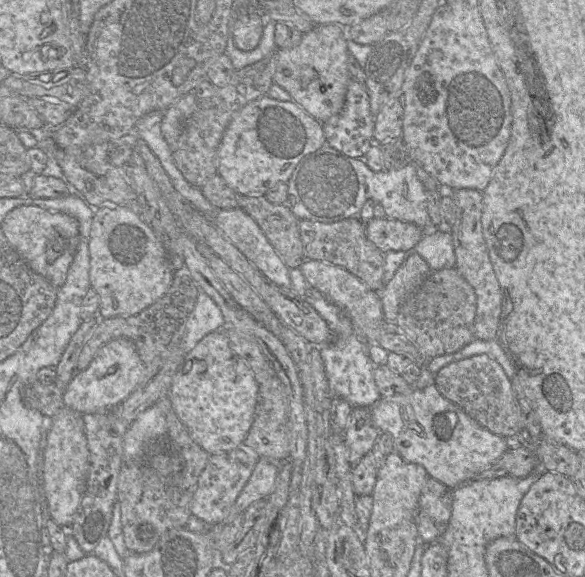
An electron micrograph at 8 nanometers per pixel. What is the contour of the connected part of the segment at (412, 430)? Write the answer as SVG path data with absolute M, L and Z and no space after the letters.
M435 384L410 394L381 398L371 408L374 425L391 434L394 449L405 461L423 466L428 476L454 489L498 460L507 450L505 438L482 427L444 398Z

